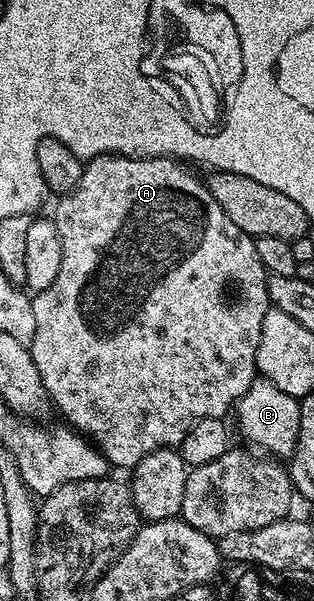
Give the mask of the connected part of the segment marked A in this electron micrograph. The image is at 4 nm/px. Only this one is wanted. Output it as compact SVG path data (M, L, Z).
M99 154L90 159L84 165L77 188L56 201L59 203L55 206L53 221L57 236L61 236L61 269L53 284L31 299L37 328L29 349L37 372L41 372L41 384L45 384L50 405L63 413L62 421L66 425L90 439L112 467L134 468L142 458L149 456L149 452L178 447L197 420L230 415L257 376L255 361L257 344L261 340L261 320L265 320L265 312L272 309L267 291L267 269L261 264L261 256L257 256L255 239L241 232L241 228L225 216L225 208L213 200L206 185L200 179L198 182L186 168L182 161L171 156L126 158L124 154Z

